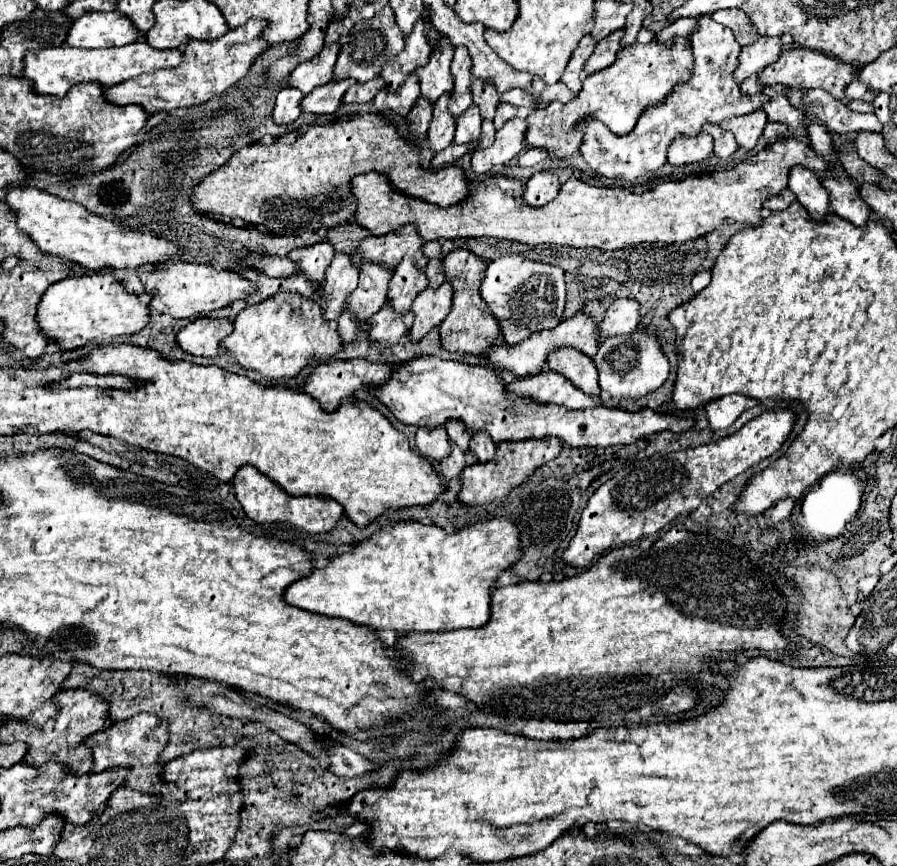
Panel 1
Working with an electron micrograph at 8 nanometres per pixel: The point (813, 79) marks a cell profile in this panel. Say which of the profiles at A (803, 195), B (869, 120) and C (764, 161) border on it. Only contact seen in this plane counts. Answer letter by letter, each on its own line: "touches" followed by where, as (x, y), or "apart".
A: apart
B: touches (827, 91)
C: apart

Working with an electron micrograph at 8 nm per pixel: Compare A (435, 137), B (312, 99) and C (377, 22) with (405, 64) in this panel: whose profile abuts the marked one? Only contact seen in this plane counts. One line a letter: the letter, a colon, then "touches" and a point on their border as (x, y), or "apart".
A: apart
B: apart
C: touches (394, 55)

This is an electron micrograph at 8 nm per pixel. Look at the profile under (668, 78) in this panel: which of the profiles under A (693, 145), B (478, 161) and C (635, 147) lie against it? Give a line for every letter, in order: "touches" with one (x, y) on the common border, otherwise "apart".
A: apart
B: touches (525, 132)
C: touches (677, 84)

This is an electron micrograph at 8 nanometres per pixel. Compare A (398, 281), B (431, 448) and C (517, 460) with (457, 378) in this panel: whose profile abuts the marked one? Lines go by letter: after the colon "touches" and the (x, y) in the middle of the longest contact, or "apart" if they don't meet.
A: apart
B: touches (430, 427)
C: touches (524, 439)

